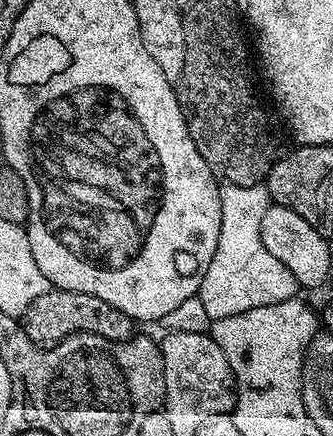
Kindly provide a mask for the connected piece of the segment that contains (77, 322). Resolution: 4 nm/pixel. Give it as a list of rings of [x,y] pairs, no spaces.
[[[51,289],[43,293],[43,297],[35,297],[35,301],[31,301],[23,316],[23,326],[34,345],[46,348],[54,347],[55,344],[62,343],[68,335],[78,335],[80,331],[102,335],[111,341],[123,341],[134,334],[135,320],[127,317],[123,309],[115,309],[115,305],[107,305],[107,301],[99,297],[91,297],[91,293]]]

